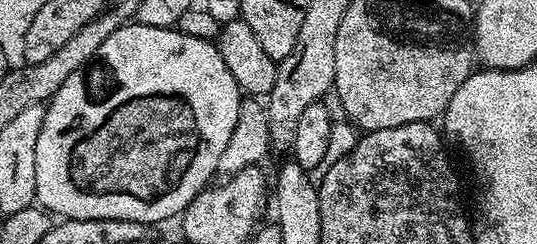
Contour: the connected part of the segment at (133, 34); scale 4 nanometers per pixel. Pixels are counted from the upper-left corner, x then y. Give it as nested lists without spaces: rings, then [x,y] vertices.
[[[137,22],[123,24],[120,30],[108,34],[89,64],[68,77],[64,86],[60,86],[60,90],[56,90],[56,94],[46,104],[44,126],[40,126],[40,134],[36,138],[37,203],[55,217],[67,220],[116,218],[153,226],[169,216],[177,217],[196,198],[196,194],[200,194],[215,179],[213,176],[218,172],[220,154],[224,154],[228,138],[232,138],[243,99],[236,78],[232,78],[228,66],[224,66],[224,58],[220,58],[217,43],[192,38],[174,28],[144,26]]]

